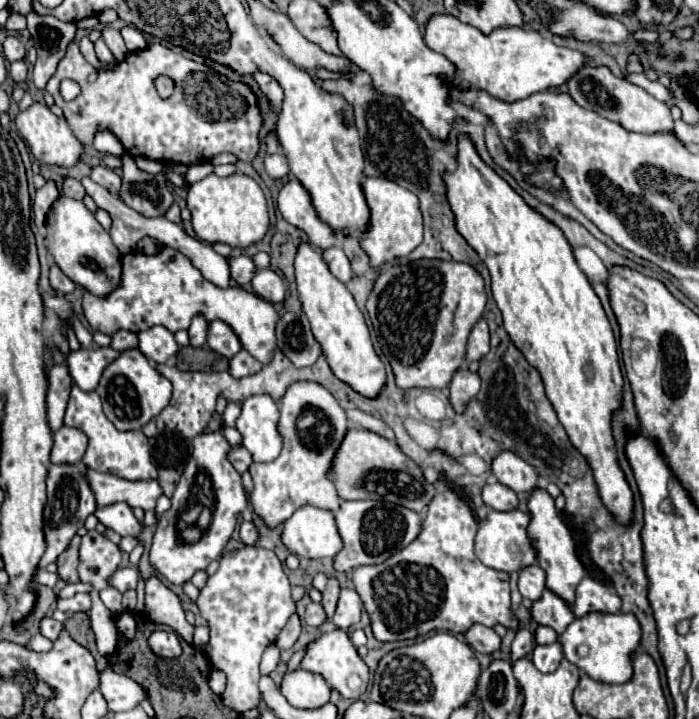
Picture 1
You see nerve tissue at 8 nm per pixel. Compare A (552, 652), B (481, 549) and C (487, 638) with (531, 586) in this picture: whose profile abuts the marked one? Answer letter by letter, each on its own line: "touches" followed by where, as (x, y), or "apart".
A: apart
B: touches (527, 566)
C: apart

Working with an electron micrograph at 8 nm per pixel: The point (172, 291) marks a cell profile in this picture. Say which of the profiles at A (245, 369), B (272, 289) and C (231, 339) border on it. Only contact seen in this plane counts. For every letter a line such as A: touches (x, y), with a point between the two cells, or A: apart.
A: touches (253, 356)
B: touches (261, 297)
C: touches (231, 329)

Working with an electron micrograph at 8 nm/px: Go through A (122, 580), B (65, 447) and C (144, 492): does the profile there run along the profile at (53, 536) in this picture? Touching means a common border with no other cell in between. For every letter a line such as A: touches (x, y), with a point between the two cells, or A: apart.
A: apart
B: touches (65, 463)
C: touches (90, 487)

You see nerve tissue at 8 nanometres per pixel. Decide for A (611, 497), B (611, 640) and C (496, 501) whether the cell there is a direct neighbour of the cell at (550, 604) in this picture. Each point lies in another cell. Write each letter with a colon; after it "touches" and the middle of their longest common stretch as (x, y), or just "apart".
A: apart
B: touches (567, 626)
C: apart

